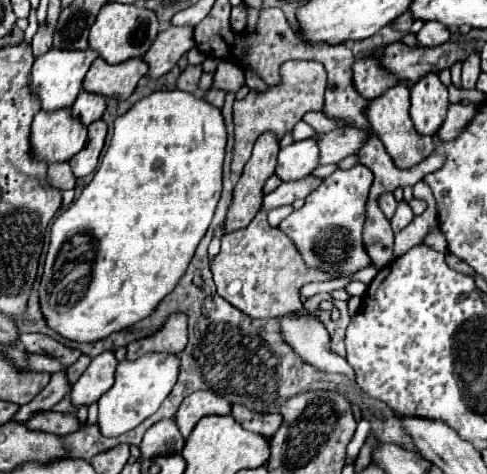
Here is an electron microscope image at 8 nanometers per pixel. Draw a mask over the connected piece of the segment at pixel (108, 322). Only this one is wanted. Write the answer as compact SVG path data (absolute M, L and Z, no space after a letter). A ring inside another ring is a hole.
M180 89L142 97L114 121L110 147L94 179L52 223L50 249L38 291L42 313L54 331L72 341L104 339L148 317L174 289L210 227L220 199L226 137L222 111L206 99Z

